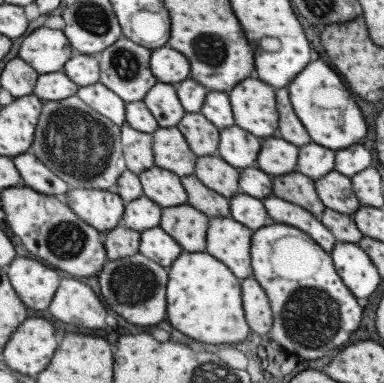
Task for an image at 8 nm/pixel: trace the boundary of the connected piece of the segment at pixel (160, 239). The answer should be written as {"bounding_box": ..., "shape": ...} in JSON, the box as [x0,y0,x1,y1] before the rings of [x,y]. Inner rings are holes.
{"bounding_box":[137,226,181,269],"shape":[[[159,226],[139,233],[137,252],[153,260],[165,269],[181,253],[178,243]]]}

